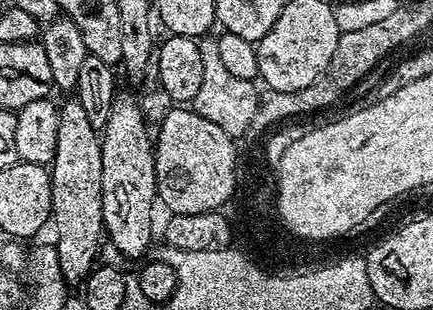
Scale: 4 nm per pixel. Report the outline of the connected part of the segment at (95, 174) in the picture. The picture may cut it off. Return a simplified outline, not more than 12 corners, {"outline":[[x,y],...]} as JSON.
{"outline":[[76,98],[50,164],[59,268],[81,284],[104,237],[101,136]]}

